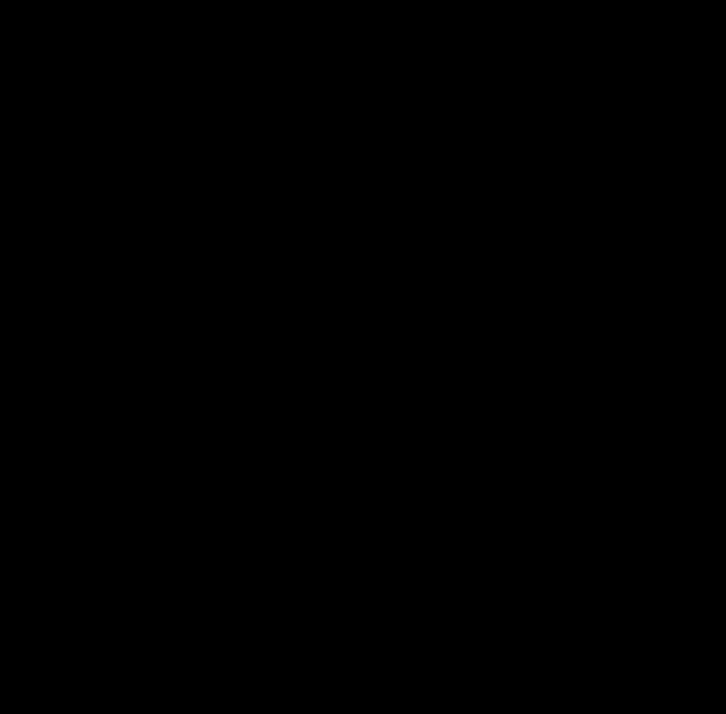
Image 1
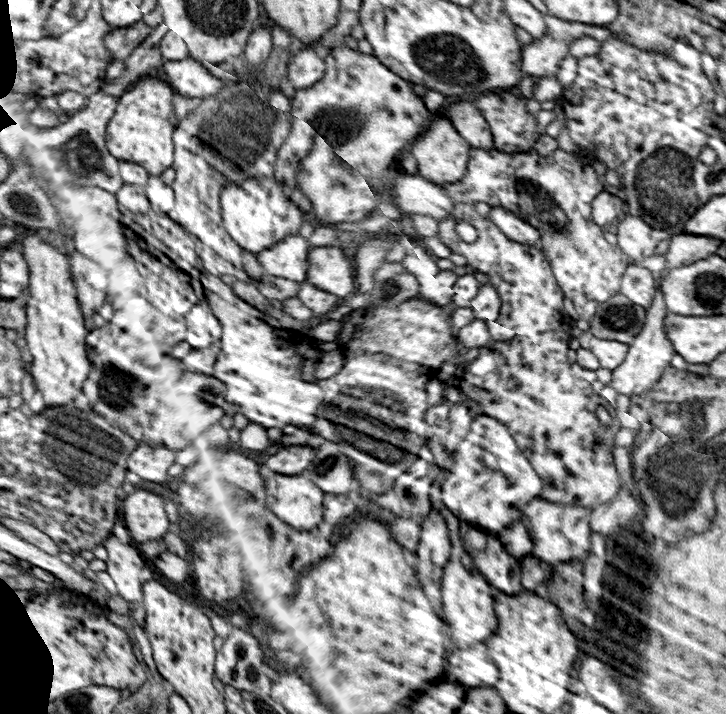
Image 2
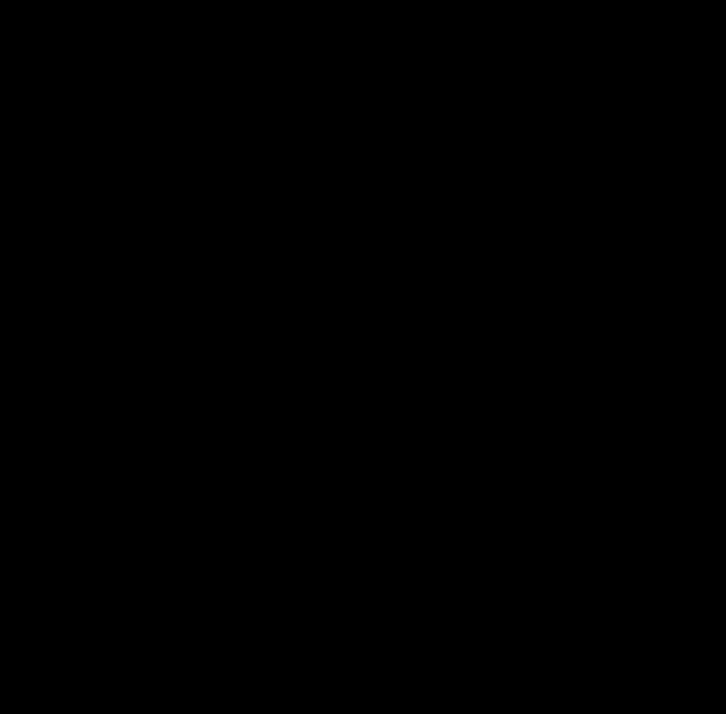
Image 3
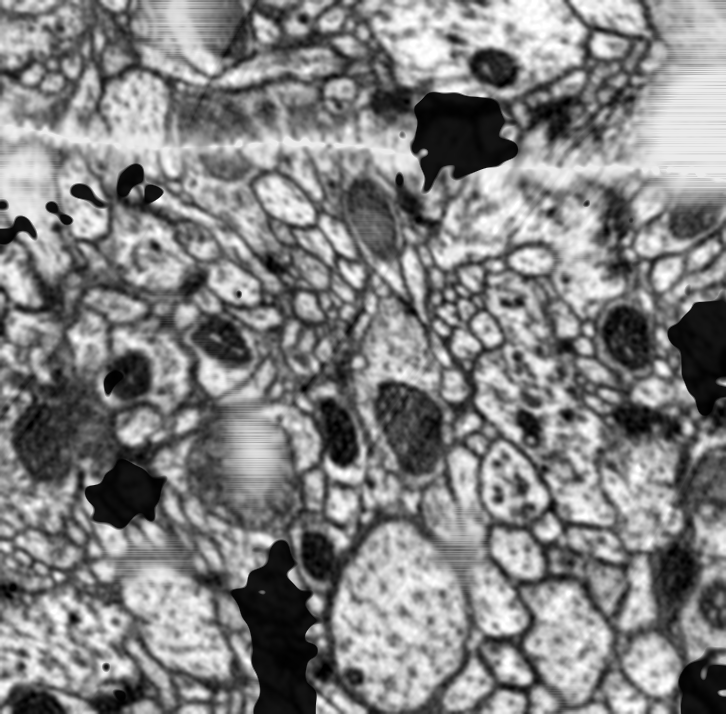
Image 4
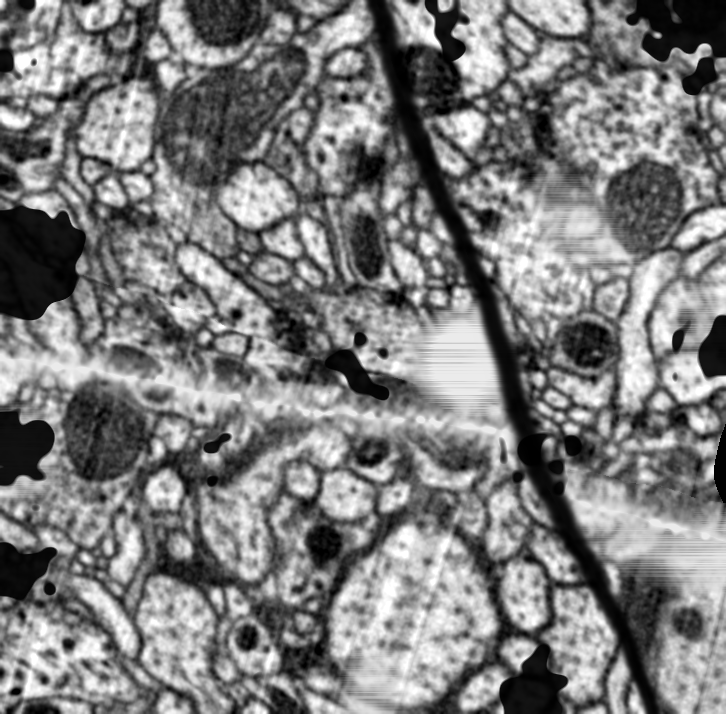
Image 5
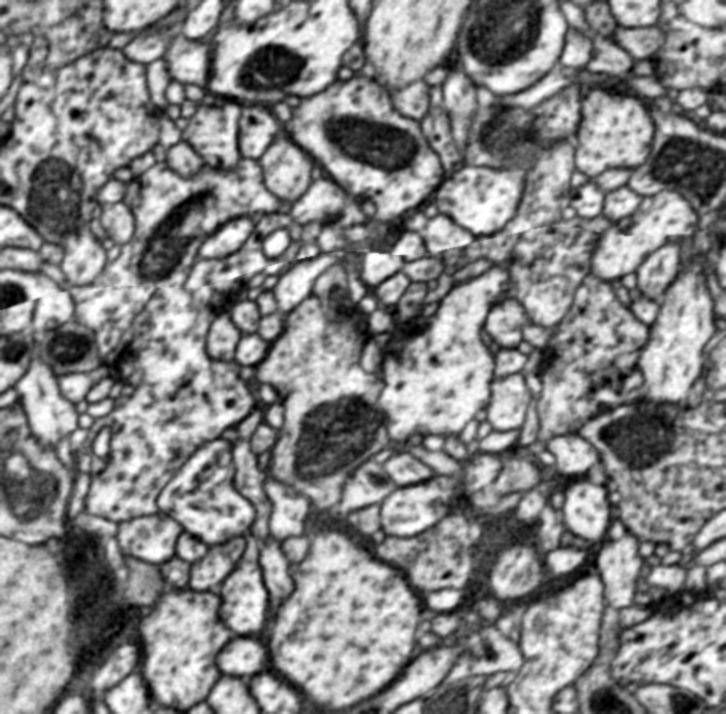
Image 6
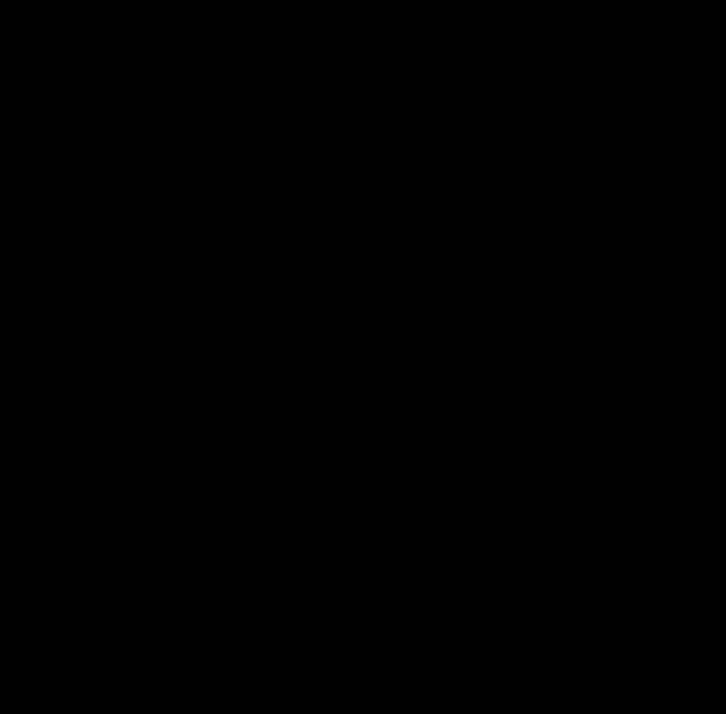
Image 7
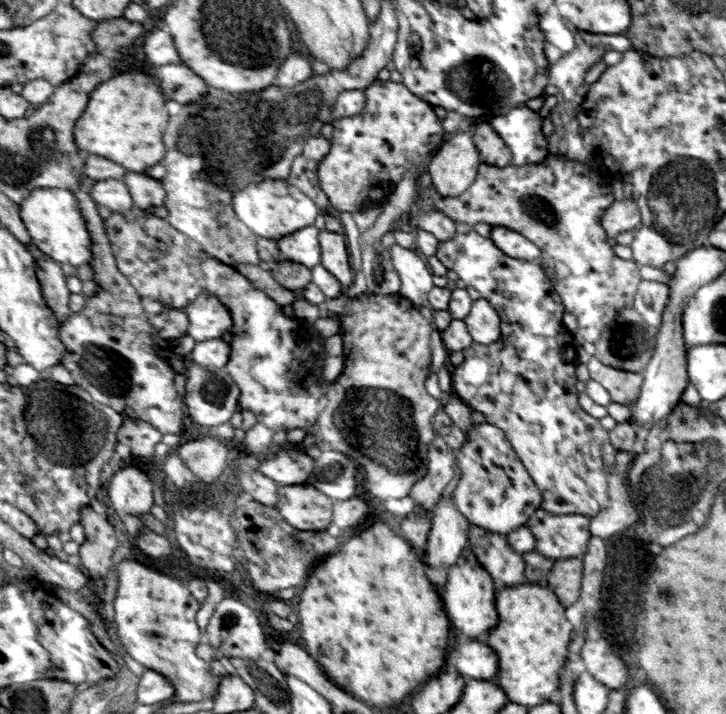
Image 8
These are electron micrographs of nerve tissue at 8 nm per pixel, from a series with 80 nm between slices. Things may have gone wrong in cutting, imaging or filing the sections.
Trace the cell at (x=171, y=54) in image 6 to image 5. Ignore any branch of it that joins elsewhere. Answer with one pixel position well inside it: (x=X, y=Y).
(x=556, y=54)

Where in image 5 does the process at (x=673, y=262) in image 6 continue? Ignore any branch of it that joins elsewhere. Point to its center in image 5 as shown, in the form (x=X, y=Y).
(x=87, y=302)

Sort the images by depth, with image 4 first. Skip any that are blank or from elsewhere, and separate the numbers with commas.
4, 5, 8, 2, 6

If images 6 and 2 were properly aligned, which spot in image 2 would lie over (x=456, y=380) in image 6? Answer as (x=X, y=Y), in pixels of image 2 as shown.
(x=249, y=382)

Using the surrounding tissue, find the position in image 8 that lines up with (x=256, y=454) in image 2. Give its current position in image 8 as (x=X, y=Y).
(x=259, y=462)

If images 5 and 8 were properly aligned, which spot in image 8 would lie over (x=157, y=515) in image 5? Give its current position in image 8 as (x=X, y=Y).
(x=127, y=509)

